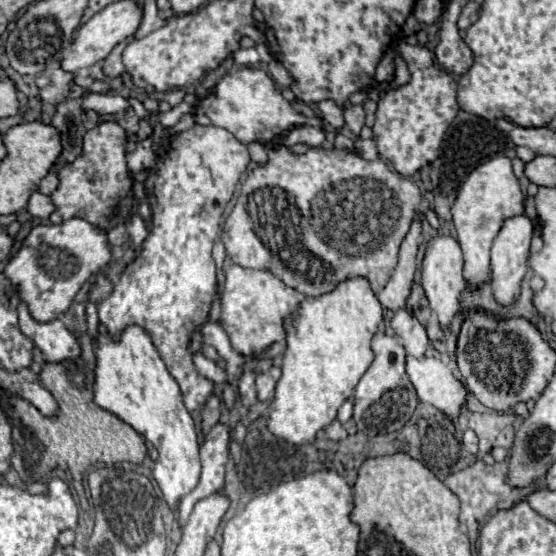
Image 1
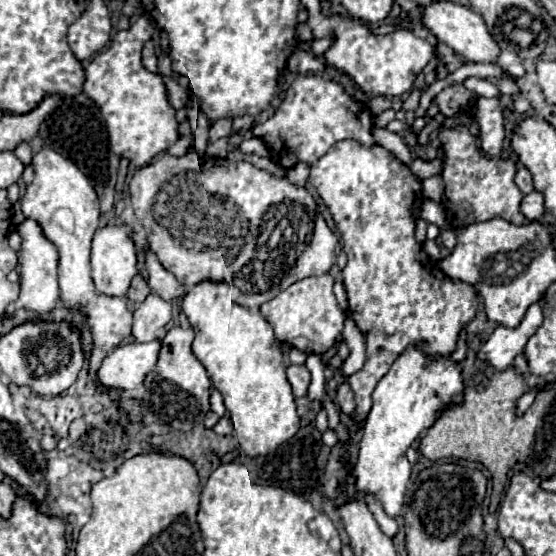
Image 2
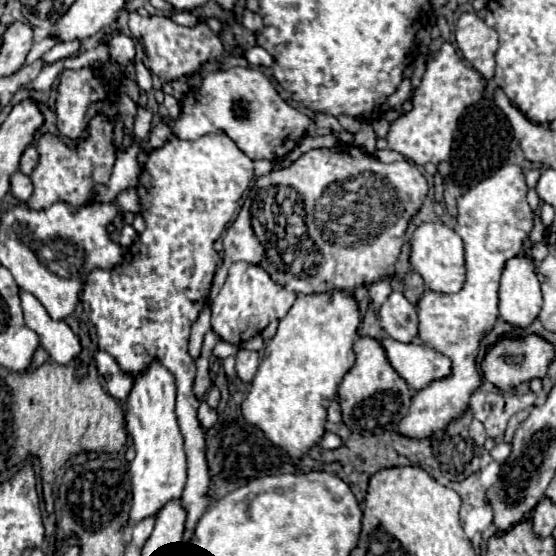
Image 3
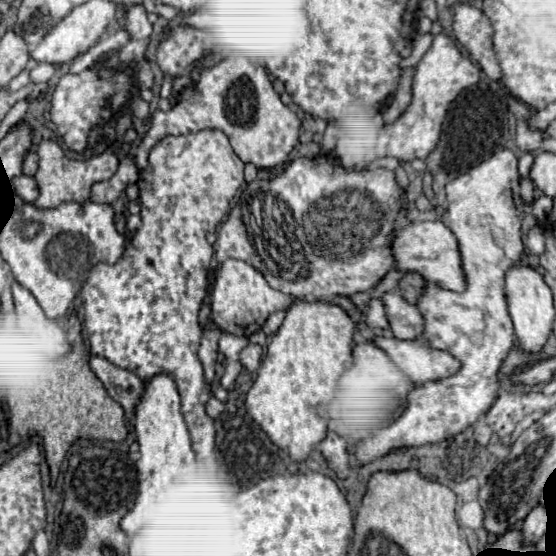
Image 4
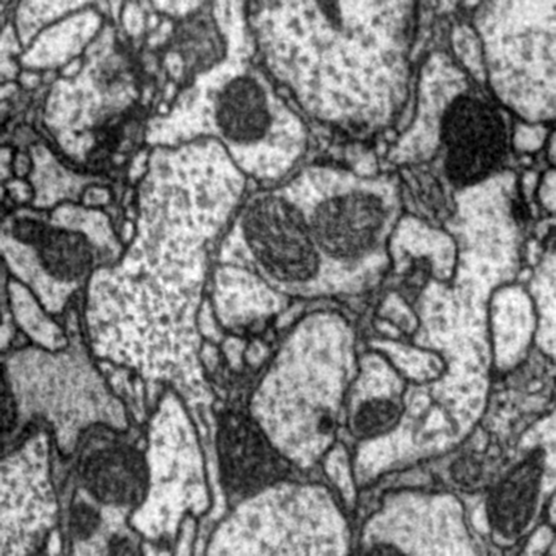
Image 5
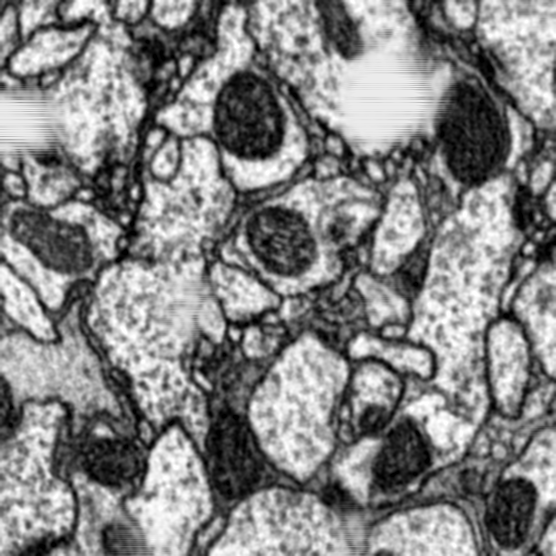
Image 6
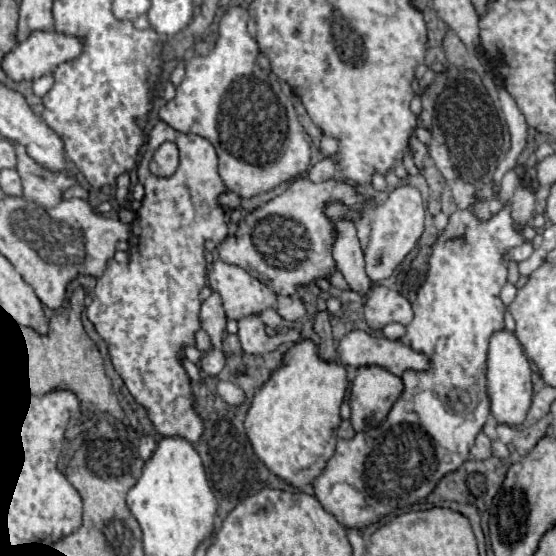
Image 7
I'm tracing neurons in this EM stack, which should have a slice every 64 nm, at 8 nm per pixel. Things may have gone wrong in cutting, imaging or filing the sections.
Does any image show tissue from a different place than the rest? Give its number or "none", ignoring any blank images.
none

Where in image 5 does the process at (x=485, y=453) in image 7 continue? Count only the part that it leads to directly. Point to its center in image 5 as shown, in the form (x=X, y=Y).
(x=480, y=440)

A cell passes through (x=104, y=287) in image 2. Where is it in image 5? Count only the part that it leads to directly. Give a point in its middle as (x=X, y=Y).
(x=413, y=242)

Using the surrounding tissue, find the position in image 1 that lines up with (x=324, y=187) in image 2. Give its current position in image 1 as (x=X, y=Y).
(x=235, y=172)

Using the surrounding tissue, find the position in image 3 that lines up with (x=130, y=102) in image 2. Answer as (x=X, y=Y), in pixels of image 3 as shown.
(x=433, y=111)

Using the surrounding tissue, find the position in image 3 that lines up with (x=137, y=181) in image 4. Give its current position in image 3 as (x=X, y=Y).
(x=135, y=186)

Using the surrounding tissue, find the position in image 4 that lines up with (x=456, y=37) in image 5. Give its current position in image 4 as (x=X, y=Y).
(x=463, y=25)

